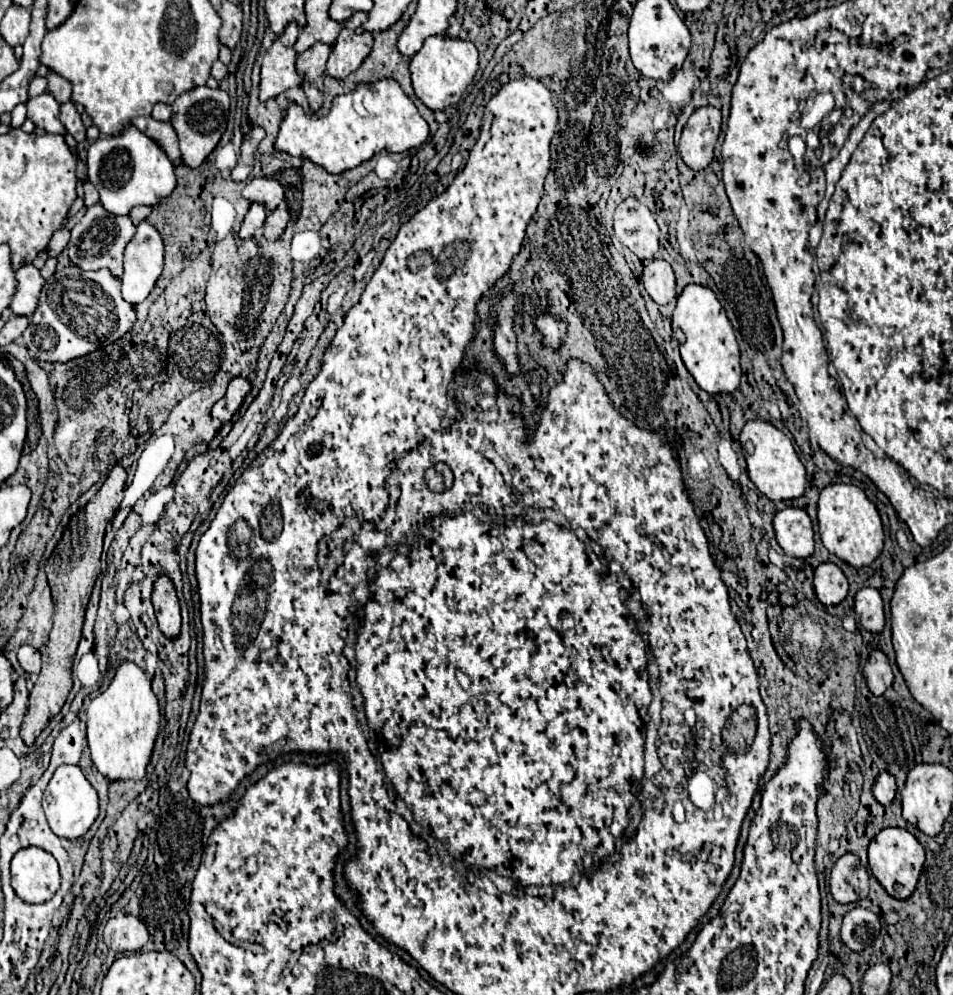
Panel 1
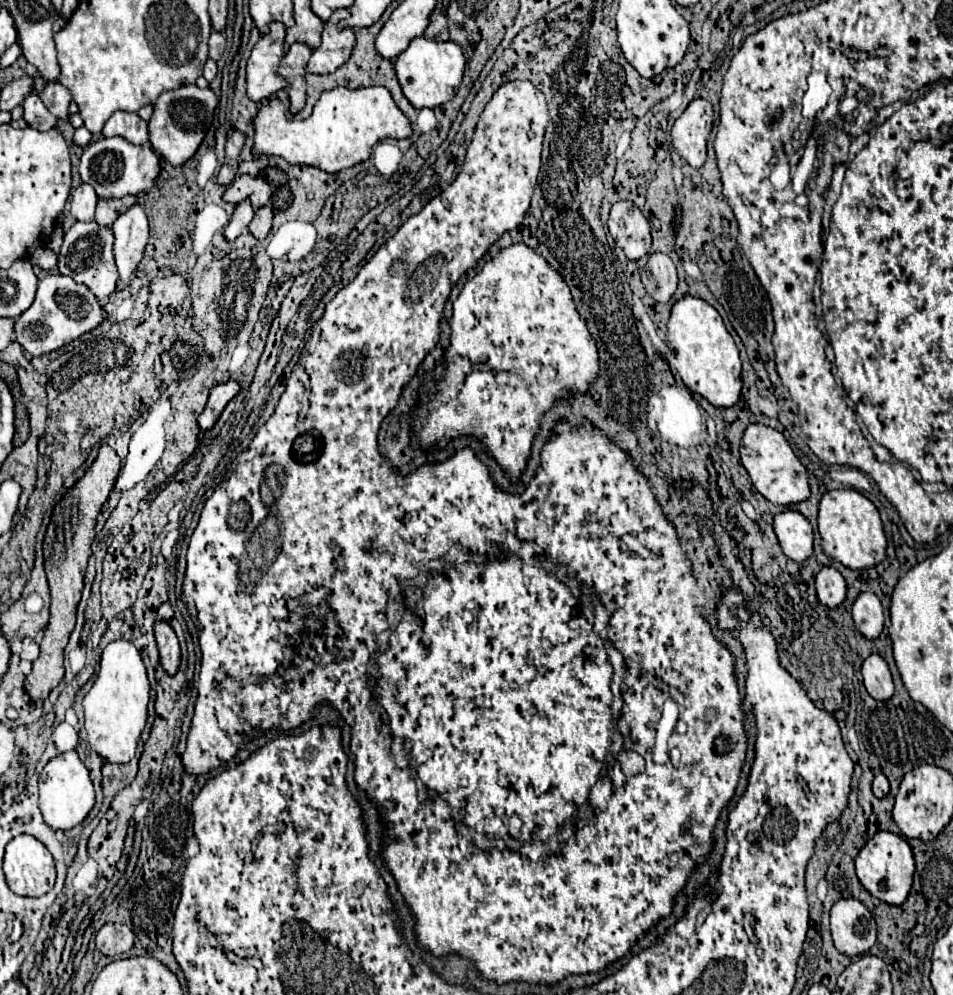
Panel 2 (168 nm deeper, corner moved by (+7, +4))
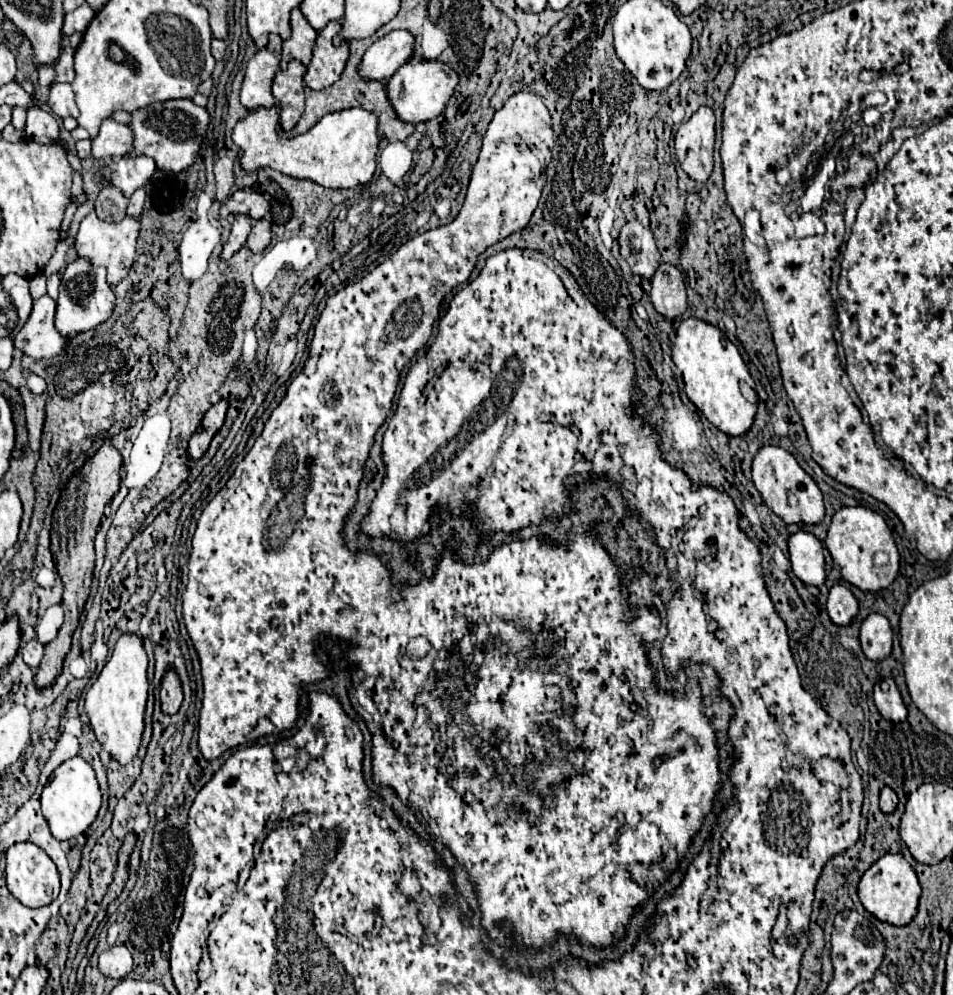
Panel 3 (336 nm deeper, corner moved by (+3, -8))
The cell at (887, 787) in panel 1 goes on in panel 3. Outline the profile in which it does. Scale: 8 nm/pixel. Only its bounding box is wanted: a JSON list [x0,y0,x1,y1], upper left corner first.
[880,787,898,813]

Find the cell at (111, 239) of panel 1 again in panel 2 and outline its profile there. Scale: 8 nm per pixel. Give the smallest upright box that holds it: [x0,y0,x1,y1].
[58,221,118,301]

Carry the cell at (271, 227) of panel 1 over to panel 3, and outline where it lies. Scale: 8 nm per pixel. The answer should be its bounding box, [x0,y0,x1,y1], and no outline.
[246,217,272,253]

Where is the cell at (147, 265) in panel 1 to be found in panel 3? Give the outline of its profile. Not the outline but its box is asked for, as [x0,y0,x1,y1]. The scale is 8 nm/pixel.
[128,189,146,221]

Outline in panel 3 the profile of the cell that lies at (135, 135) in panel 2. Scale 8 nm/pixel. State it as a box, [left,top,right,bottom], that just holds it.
[92,119,134,159]

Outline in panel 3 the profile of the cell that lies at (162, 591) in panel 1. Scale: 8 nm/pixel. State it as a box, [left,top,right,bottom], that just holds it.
[160,667,182,713]

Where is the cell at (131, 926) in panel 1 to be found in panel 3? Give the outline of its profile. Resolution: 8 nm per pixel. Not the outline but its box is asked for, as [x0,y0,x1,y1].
[98,945,132,979]

